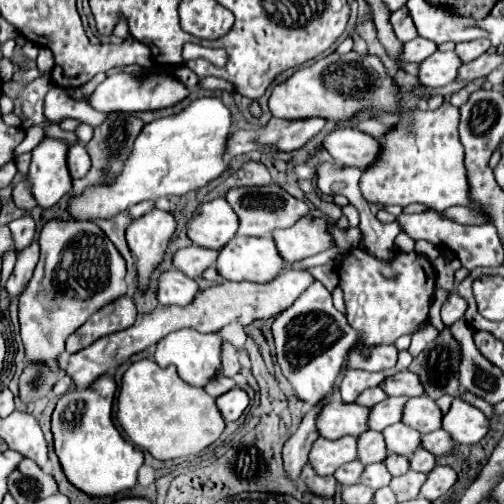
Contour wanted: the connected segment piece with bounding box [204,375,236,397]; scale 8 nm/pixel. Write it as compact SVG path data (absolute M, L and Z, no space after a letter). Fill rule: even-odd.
M218 375L216 379L212 379L212 383L208 383L208 385L204 387L204 391L206 391L208 395L212 395L212 397L218 397L218 395L222 395L222 393L230 391L232 387L236 387L236 383L234 383L232 379Z

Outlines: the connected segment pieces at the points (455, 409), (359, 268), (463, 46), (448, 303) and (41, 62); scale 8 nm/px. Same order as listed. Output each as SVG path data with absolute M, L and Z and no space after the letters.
M456 397L450 405L450 411L442 419L442 429L456 443L472 445L472 443L478 443L488 433L490 423L480 409Z
M352 249L346 253L346 257L342 259L342 263L338 265L338 277L340 277L340 289L344 293L344 303L346 303L346 319L348 323L352 323L354 329L362 331L364 337L358 343L364 345L390 345L394 343L398 337L402 335L410 335L418 323L428 319L428 311L430 311L430 301L436 289L436 277L434 277L434 269L432 263L418 255L416 251L396 251L392 255L392 259L382 261L374 255L370 255L366 249Z
M476 39L476 41L468 41L468 43L458 43L456 53L460 55L460 59L464 63L470 63L472 59L478 59L482 53L486 53L488 47L490 47L488 39Z
M450 293L448 299L442 305L442 321L444 321L444 325L450 327L458 319L462 319L466 315L466 309L468 309L466 299L462 299L462 295L458 295L458 293Z
M40 47L39 55L36 59L36 66L42 74L48 74L54 67L54 55L50 53L48 47Z

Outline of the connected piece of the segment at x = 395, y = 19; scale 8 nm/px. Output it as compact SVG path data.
M400 7L400 11L394 11L390 17L390 23L394 27L394 33L400 41L412 41L416 39L416 25L412 23L412 15L408 15L406 7Z

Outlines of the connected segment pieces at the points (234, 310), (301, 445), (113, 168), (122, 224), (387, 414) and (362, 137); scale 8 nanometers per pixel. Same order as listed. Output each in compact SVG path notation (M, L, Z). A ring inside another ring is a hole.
M280 273L276 279L272 279L272 283L224 281L222 285L214 285L214 287L200 291L196 295L196 299L192 299L192 303L188 303L188 307L158 305L154 311L142 315L140 321L136 321L132 327L128 327L120 333L106 335L104 339L98 339L96 343L92 343L92 347L86 347L84 351L70 355L70 359L64 367L64 373L68 373L72 377L76 387L88 387L104 373L114 371L116 367L126 363L134 353L154 347L162 337L166 337L172 331L190 327L198 333L218 333L222 327L226 327L230 323L250 325L256 319L276 317L280 311L290 307L312 281L314 281L314 277L310 273Z
M318 409L304 415L298 431L284 443L284 451L282 451L284 471L286 471L288 479L292 479L292 481L298 481L302 467L308 463L308 451L310 451L314 439L318 437L316 413L318 413Z
M110 113L108 119L106 119L100 127L94 129L92 141L86 143L86 151L88 151L88 155L90 155L90 159L92 159L92 169L88 171L86 177L76 179L76 181L72 183L72 185L74 185L74 187L72 187L72 193L82 193L84 187L88 187L88 185L110 183L110 181L122 171L122 163L124 163L126 155L130 153L132 143L134 143L134 139L138 137L142 125L144 125L144 123L142 123L136 115L132 115L132 113Z
M122 213L122 215L116 215L114 219L110 219L110 221L96 221L98 223L98 227L100 229L104 229L104 233L108 235L108 239L116 245L116 249L122 253L122 257L126 259L126 267L134 267L134 259L132 259L132 253L128 251L128 243L126 243L126 239L124 239L124 231L126 231L126 227L130 225L130 217L126 215L126 213Z
M388 397L388 399L384 399L384 403L378 403L376 407L372 407L370 415L368 415L368 427L372 431L384 431L384 427L398 423L406 401L408 399L404 399L404 397Z
M342 127L324 139L324 149L336 159L336 163L364 171L364 167L376 163L374 159L380 155L380 141L360 129Z

